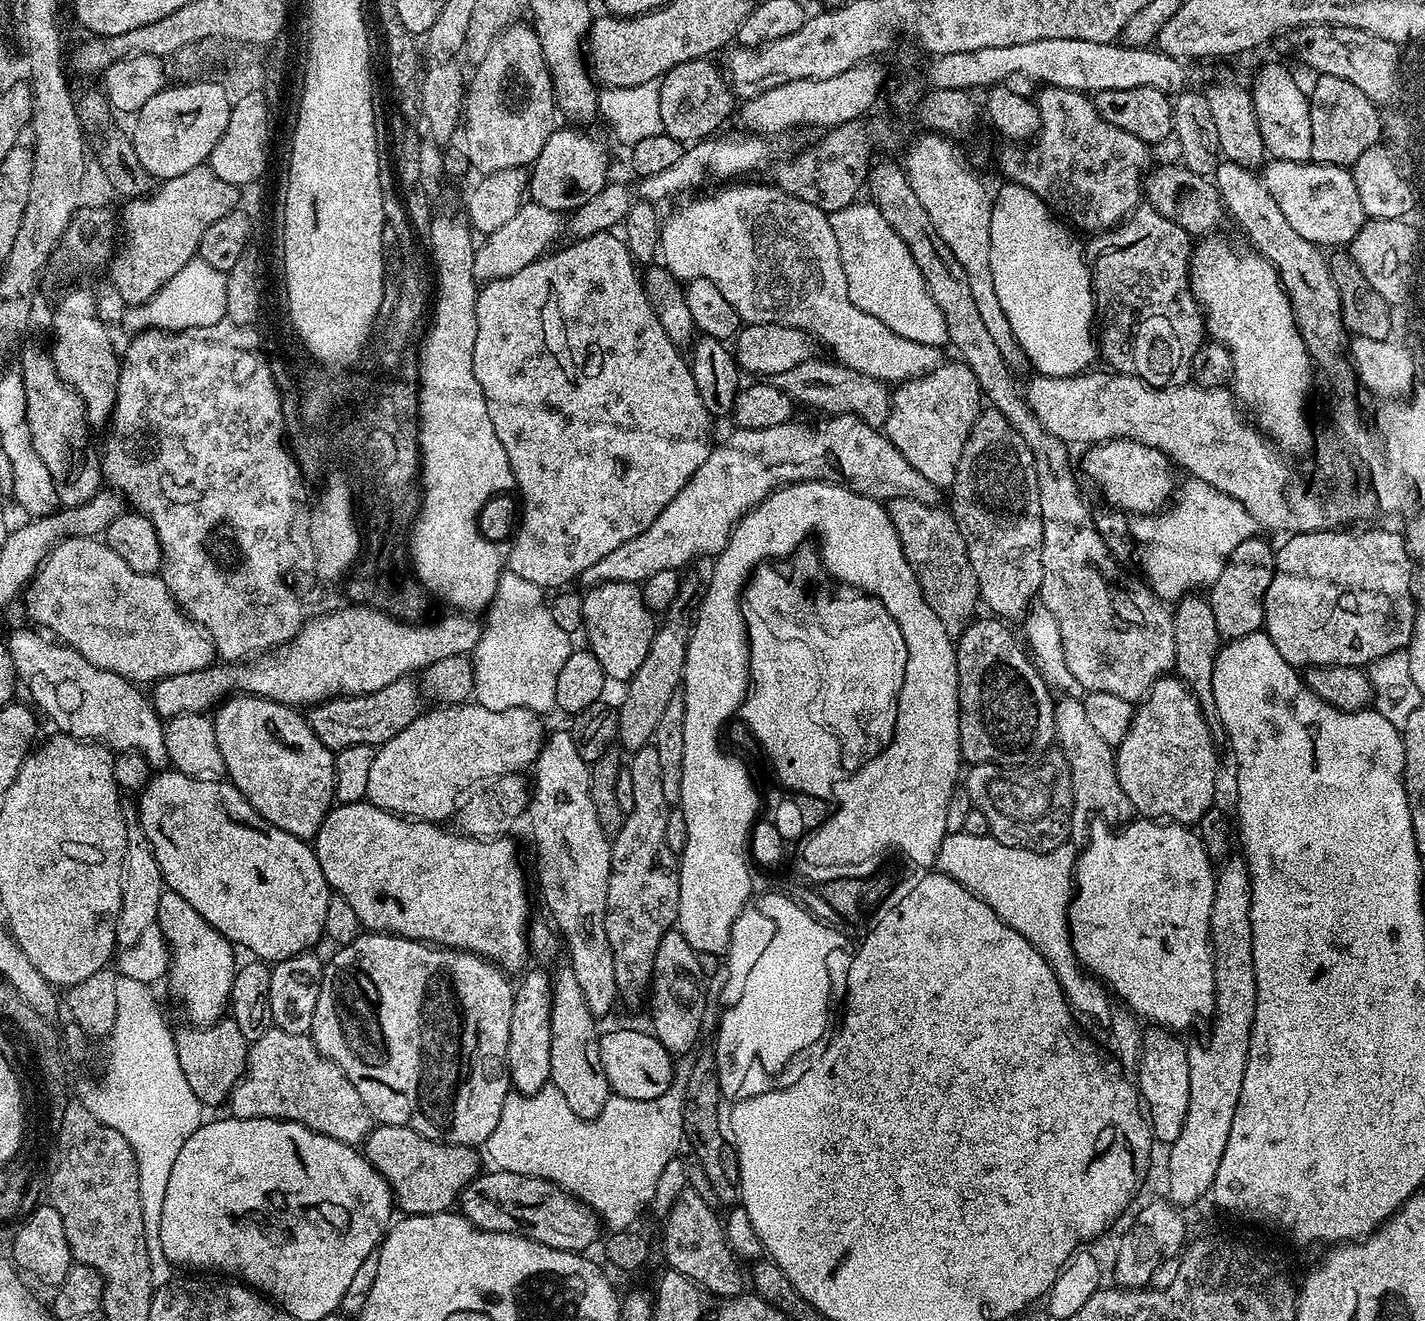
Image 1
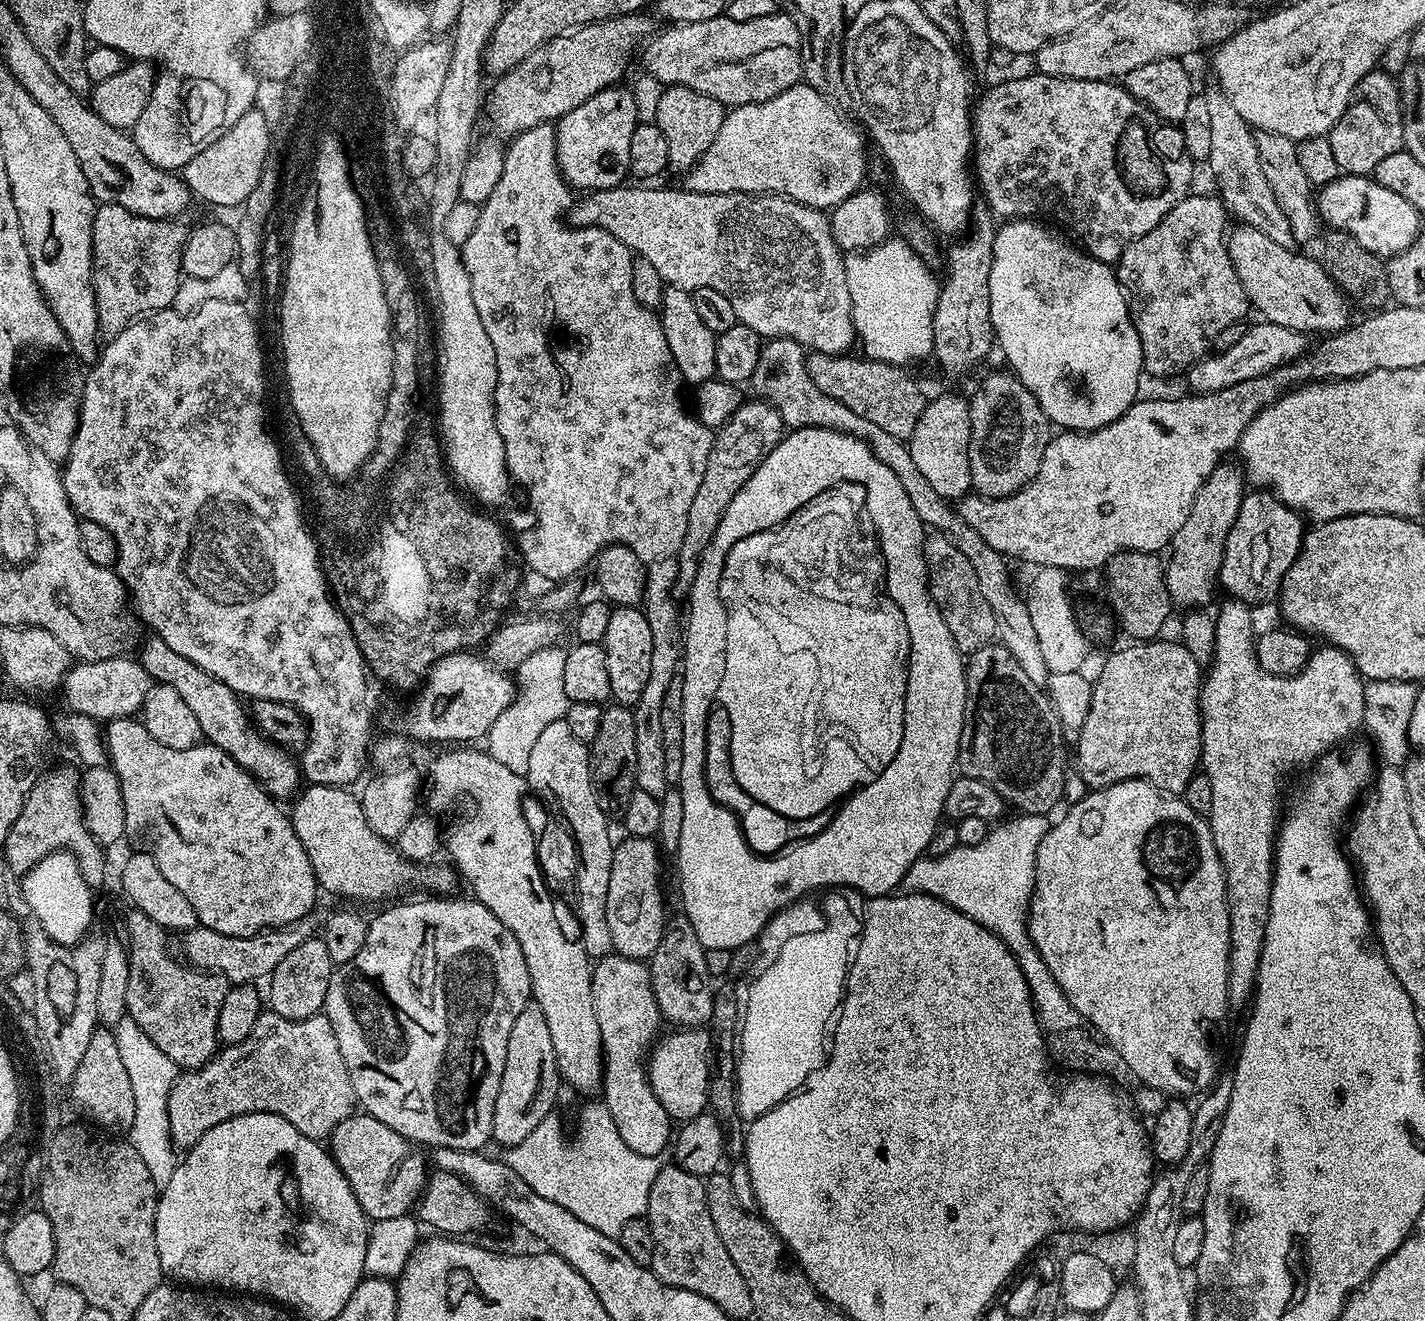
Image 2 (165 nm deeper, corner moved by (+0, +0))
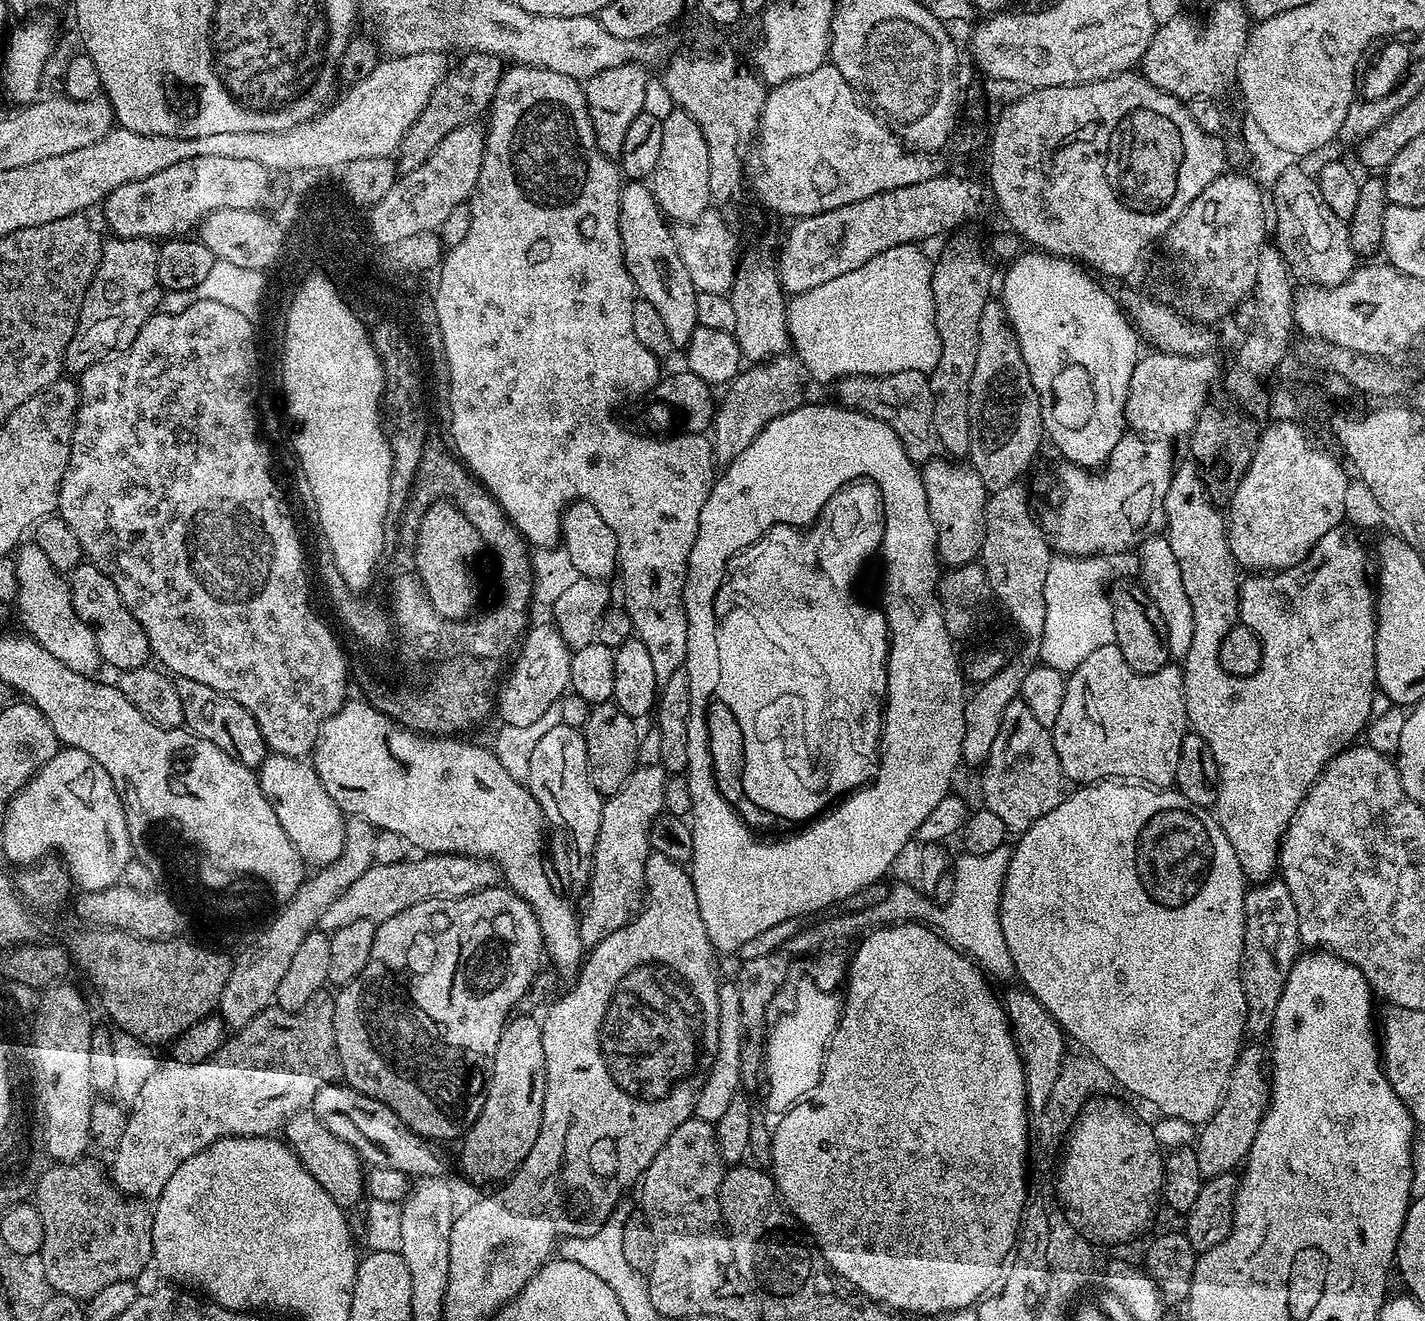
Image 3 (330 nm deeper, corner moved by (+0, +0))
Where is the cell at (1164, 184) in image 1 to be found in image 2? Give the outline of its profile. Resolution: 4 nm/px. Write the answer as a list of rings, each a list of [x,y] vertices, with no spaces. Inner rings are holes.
[[[1237,223],[1235,227],[1227,237],[1230,262],[1238,274],[1238,282],[1242,282],[1242,290],[1246,290],[1249,305],[1255,311],[1257,308],[1267,323],[1305,334],[1331,334],[1349,327],[1350,301],[1328,277],[1319,259],[1311,260],[1296,252],[1295,247],[1278,246],[1274,238],[1266,238],[1266,234],[1249,224]]]

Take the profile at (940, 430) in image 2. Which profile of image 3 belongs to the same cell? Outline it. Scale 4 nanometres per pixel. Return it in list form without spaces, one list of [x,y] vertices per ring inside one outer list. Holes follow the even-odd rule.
[[[933,458],[923,465],[920,477],[926,486],[926,502],[930,506],[930,518],[934,522],[938,541],[938,560],[948,568],[971,564],[979,557],[984,541],[984,515],[990,495],[988,487],[978,478],[978,474],[967,463],[952,458]]]

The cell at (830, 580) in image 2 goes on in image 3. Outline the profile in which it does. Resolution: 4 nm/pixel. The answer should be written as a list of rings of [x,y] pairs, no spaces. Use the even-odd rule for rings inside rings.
[[[866,480],[862,486],[844,491],[837,502],[827,507],[819,528],[807,532],[793,528],[791,524],[775,524],[750,546],[732,555],[724,572],[724,581],[714,602],[718,630],[718,698],[730,706],[734,718],[738,718],[738,726],[742,726],[744,765],[748,767],[748,776],[745,777],[748,780],[746,795],[777,821],[811,821],[819,817],[837,798],[867,785],[875,777],[880,759],[884,702],[888,694],[888,635],[884,632],[884,620],[880,620],[876,612],[871,612],[860,596],[856,597],[856,590],[858,591],[860,560],[864,560],[864,556],[876,548],[876,540],[880,540],[880,508],[876,505],[876,492]]]

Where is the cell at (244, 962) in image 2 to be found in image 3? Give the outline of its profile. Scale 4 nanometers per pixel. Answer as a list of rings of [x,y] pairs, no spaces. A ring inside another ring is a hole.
[[[449,852],[439,854],[424,854],[419,857],[421,860],[405,858],[393,864],[373,863],[372,867],[358,878],[358,882],[350,882],[350,886],[326,910],[322,910],[318,928],[321,932],[334,933],[342,930],[342,926],[350,926],[350,922],[362,922],[363,920],[381,921],[414,906],[418,902],[427,900],[461,900],[464,896],[469,896],[475,892],[481,892],[493,887],[501,879],[500,869],[491,860],[482,860],[471,856],[455,856]]]

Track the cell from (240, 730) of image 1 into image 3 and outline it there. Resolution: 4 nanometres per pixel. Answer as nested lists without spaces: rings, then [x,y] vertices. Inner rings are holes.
[[[81,562],[70,573],[68,589],[74,610],[86,626],[94,634],[94,642],[98,642],[100,659],[120,672],[129,672],[135,668],[143,668],[152,656],[152,647],[132,611],[128,609],[126,601],[118,594],[118,586],[108,577],[103,568],[92,562]]]

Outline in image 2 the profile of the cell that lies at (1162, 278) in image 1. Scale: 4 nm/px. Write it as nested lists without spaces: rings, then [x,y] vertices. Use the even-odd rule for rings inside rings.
[[[1196,195],[1185,196],[1182,202],[1174,205],[1170,214],[1166,214],[1166,218],[1162,218],[1162,222],[1158,222],[1158,226],[1154,226],[1154,230],[1129,242],[1114,265],[1116,279],[1126,293],[1132,324],[1142,342],[1144,372],[1147,375],[1172,376],[1175,372],[1183,373],[1196,361],[1204,359],[1216,334],[1232,323],[1243,321],[1247,312],[1250,312],[1246,290],[1242,290],[1242,282],[1238,282],[1238,274],[1228,253],[1226,229],[1229,227],[1230,213],[1219,195]]]

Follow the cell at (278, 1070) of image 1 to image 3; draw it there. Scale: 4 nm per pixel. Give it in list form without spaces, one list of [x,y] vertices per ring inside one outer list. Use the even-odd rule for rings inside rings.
[[[325,990],[314,994],[314,998],[310,998],[310,1002],[306,1002],[306,1006],[302,1006],[302,1010],[297,1012],[287,1012],[281,1008],[269,1006],[258,1013],[246,1027],[239,1029],[233,1036],[236,1036],[233,1040],[232,1037],[225,1039],[220,1051],[215,1052],[206,1062],[198,1062],[197,1064],[168,1062],[165,1068],[164,1065],[157,1066],[154,1074],[150,1074],[150,1078],[146,1078],[142,1082],[142,1090],[138,1090],[138,1094],[131,1101],[132,1108],[130,1107],[130,1111],[127,1113],[128,1121],[126,1122],[126,1130],[124,1130],[122,1140],[110,1156],[112,1158],[110,1179],[124,1195],[143,1198],[148,1202],[155,1201],[156,1197],[162,1194],[166,1182],[170,1182],[174,1170],[178,1170],[178,1166],[182,1166],[182,1162],[186,1162],[186,1158],[194,1158],[194,1154],[206,1150],[206,1146],[210,1146],[215,1140],[221,1140],[227,1136],[271,1136],[279,1133],[283,1129],[284,1123],[295,1112],[311,1109],[312,1099],[318,1094],[318,1090],[322,1090],[328,1084],[335,1084],[341,1079],[338,1046],[334,1038],[334,996],[331,991]]]

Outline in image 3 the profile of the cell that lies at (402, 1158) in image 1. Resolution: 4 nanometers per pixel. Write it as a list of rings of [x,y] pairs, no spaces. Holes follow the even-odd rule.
[[[311,1110],[295,1112],[284,1123],[282,1139],[288,1149],[302,1162],[302,1166],[306,1166],[306,1170],[310,1170],[310,1174],[314,1174],[314,1182],[318,1182],[318,1186],[322,1186],[322,1190],[326,1190],[326,1194],[330,1194],[330,1198],[334,1198],[334,1202],[339,1208],[352,1210],[351,1208],[360,1199],[362,1199],[361,1201],[365,1199],[366,1165],[364,1161],[350,1145],[342,1142],[342,1138],[330,1134],[330,1130],[326,1130],[326,1126],[322,1126],[322,1122],[318,1122],[318,1118]]]

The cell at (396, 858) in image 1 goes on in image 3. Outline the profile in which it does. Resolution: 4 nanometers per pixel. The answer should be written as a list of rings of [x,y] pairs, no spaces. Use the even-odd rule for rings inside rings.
[[[269,754],[260,765],[258,775],[266,802],[274,806],[274,814],[278,814],[282,830],[286,830],[286,838],[294,842],[294,850],[298,850],[305,865],[319,870],[327,864],[333,864],[342,854],[346,816],[334,798],[326,794],[326,786],[322,786],[315,767],[307,759],[298,756]]]

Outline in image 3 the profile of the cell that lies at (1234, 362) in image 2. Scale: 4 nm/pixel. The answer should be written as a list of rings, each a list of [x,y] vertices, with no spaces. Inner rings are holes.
[[[1149,351],[1141,355],[1134,366],[1130,390],[1124,407],[1125,425],[1135,435],[1154,440],[1175,441],[1175,436],[1187,437],[1195,426],[1200,413],[1209,403],[1208,391],[1217,387],[1222,367],[1215,355],[1183,356]]]

